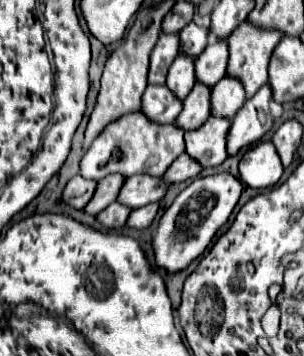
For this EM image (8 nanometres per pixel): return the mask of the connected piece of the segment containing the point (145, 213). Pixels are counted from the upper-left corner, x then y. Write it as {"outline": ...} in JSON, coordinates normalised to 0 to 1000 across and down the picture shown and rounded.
{"outline":[[[484,573],[484,579],[444,584],[431,596],[418,629],[438,635],[438,640],[451,640],[451,646],[470,646],[470,640],[484,640],[503,624],[503,612],[516,607],[516,596],[523,596],[523,573]]]}

